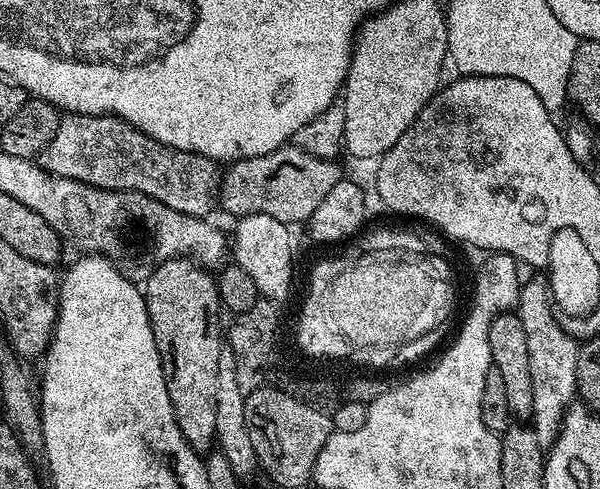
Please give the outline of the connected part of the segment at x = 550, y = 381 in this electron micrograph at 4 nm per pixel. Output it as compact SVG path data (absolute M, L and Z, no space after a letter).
M535 276L527 286L518 291L516 313L524 324L524 336L528 340L528 364L532 368L532 412L529 421L538 431L538 439L543 448L548 448L556 440L562 427L562 417L566 415L578 393L576 384L576 356L579 343L563 328L559 315L552 305L550 287L541 277Z

